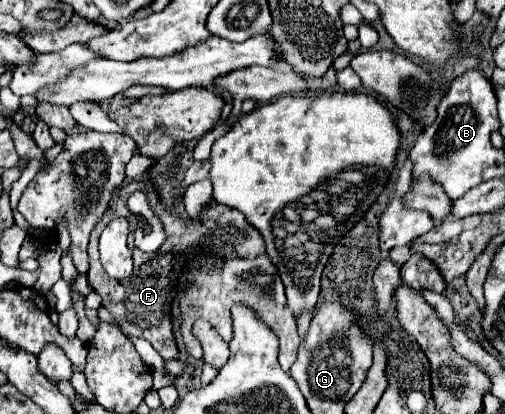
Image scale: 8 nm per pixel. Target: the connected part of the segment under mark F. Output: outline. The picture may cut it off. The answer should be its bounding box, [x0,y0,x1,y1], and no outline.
[87,182,265,360]

